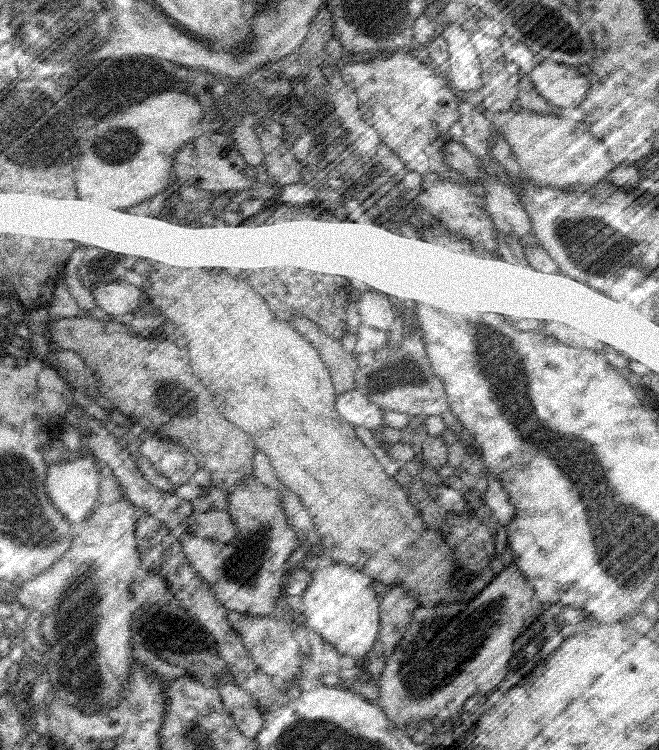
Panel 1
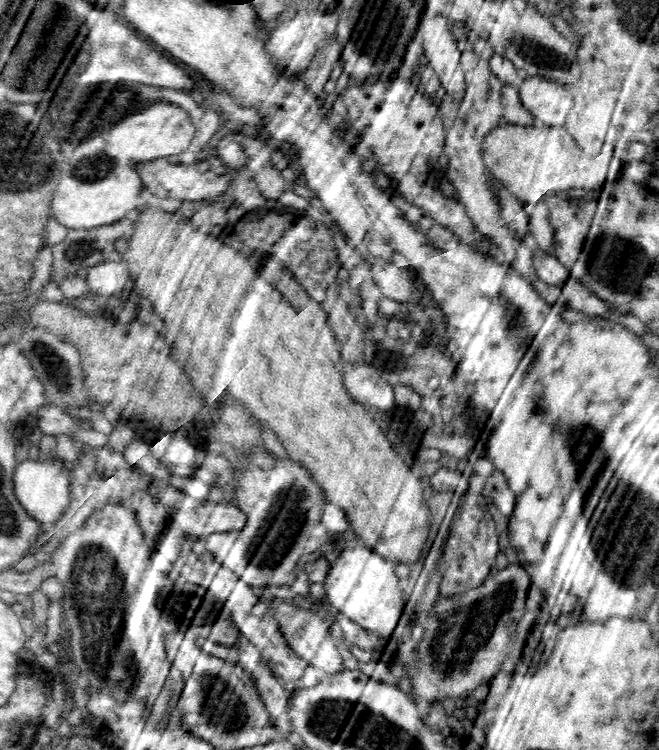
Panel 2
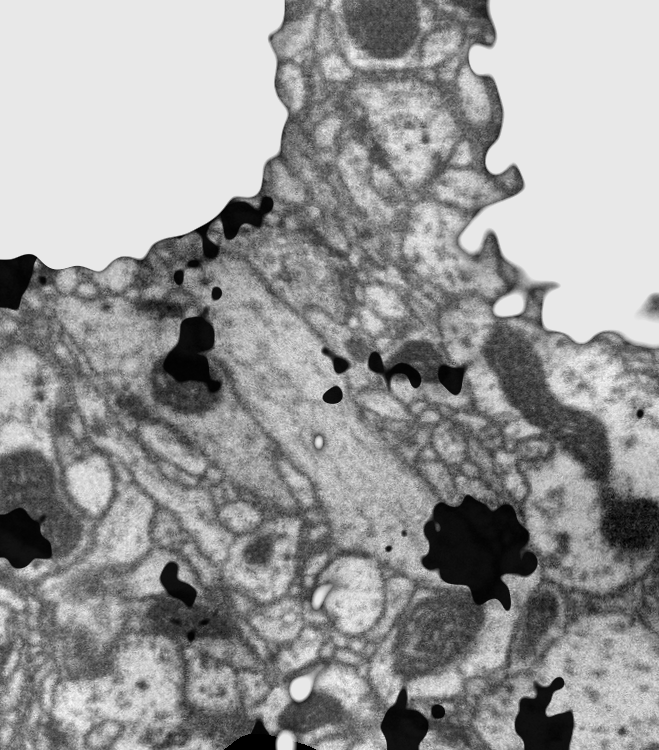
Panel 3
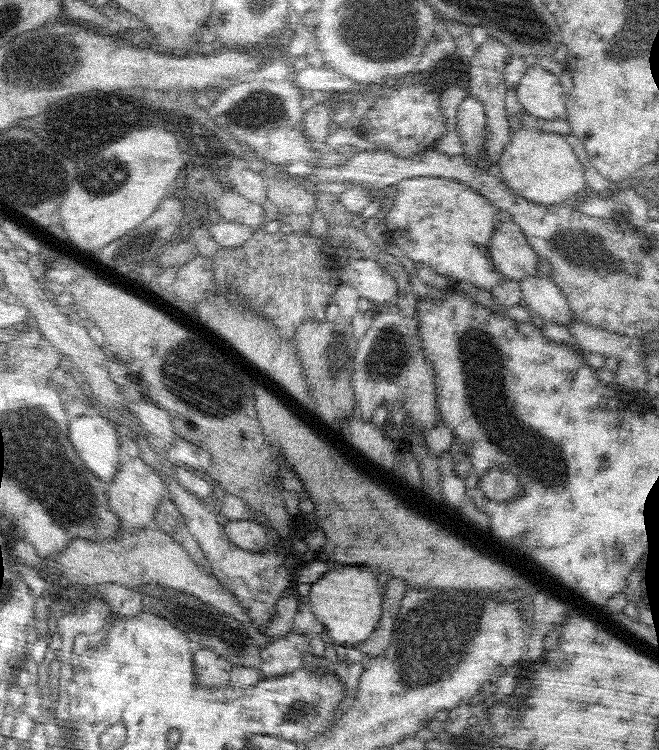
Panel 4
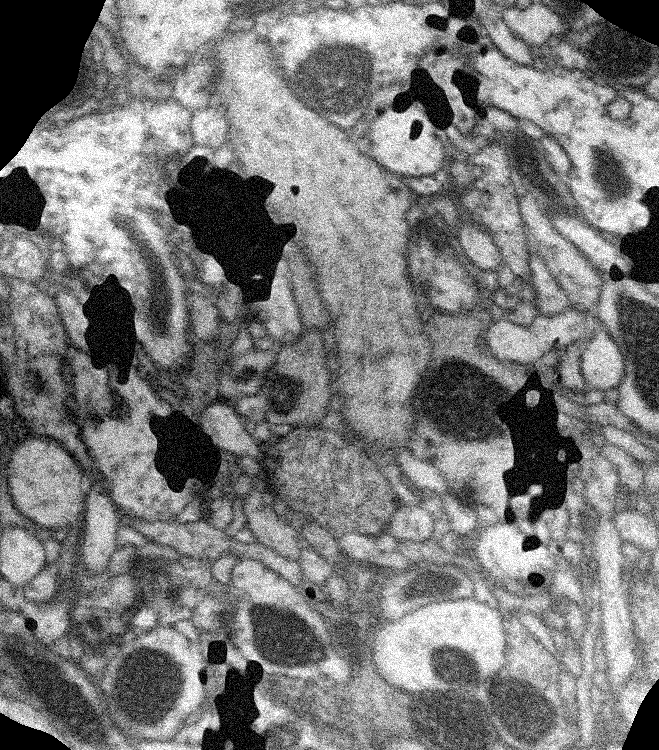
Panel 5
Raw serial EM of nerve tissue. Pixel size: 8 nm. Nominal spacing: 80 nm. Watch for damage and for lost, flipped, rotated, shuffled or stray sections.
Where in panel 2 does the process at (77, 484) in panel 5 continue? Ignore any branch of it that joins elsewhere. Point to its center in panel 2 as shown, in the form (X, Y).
(540, 167)

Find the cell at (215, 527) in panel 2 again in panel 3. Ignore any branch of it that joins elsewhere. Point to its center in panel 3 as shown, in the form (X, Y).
(242, 517)

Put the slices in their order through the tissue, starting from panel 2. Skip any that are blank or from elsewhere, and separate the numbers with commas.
2, 1, 3, 4, 5

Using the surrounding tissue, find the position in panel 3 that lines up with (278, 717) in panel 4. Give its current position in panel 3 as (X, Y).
(285, 720)

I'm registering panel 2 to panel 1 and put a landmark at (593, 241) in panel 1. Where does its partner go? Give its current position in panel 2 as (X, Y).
(611, 249)

